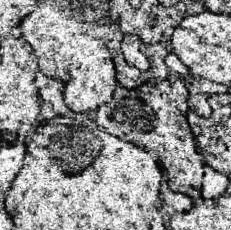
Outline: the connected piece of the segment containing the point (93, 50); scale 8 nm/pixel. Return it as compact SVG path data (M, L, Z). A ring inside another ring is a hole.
M76 35L70 43L62 47L62 55L70 61L70 81L64 91L64 103L72 111L96 111L100 105L104 105L110 95L116 89L116 67L112 61L112 51L94 37L88 35Z

